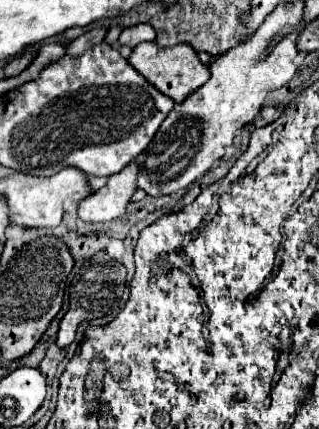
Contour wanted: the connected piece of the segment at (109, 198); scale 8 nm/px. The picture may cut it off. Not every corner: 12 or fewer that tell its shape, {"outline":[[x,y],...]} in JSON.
{"outline":[[132,161],[78,205],[84,223],[122,217],[134,191]]}

